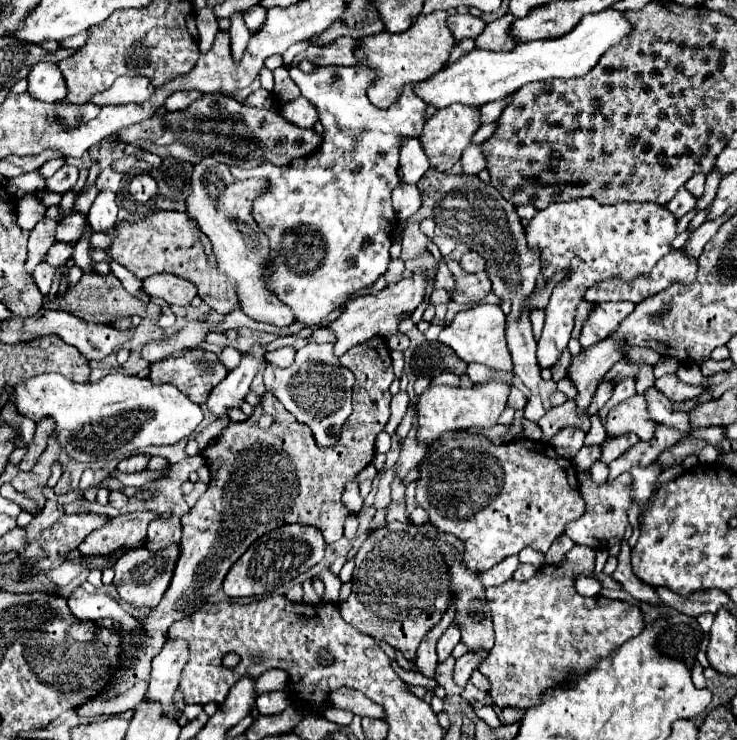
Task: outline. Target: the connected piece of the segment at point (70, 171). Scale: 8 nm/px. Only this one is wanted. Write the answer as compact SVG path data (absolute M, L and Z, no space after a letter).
M66 163L62 165L48 181L46 181L46 187L48 191L56 191L56 193L66 193L70 191L70 187L78 181L78 167Z

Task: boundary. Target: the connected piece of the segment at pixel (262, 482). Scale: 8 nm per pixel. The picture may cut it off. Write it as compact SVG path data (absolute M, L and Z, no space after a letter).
M374 337L368 343L348 349L340 361L356 375L356 383L352 395L354 411L346 419L340 431L340 443L334 449L318 447L310 427L298 423L272 393L264 393L262 403L254 407L250 419L244 423L230 423L216 445L208 447L204 455L212 477L208 491L198 499L190 513L182 517L182 555L162 601L144 619L138 619L144 637L142 633L124 631L114 619L94 621L100 629L108 627L122 637L120 665L98 697L76 707L80 717L124 713L146 697L150 661L166 643L168 627L206 603L222 585L228 569L260 535L286 523L300 523L320 529L326 543L334 543L342 537L344 519L352 515L340 499L344 483L352 481L374 459L376 435L390 417L392 395L388 387L394 381L394 371L390 351L382 337Z

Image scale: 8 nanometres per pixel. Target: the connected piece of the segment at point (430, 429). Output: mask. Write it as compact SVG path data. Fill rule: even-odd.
M490 377L488 381L472 387L436 385L426 389L418 401L418 433L416 433L418 443L428 447L448 431L460 431L468 427L494 427L496 419L502 415L506 407L510 389L512 387L508 383L496 377Z

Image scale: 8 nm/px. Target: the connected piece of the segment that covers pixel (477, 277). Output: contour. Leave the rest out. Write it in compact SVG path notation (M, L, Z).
M448 261L448 269L456 281L456 287L452 293L452 299L456 303L464 303L464 305L480 303L490 293L492 287L490 287L490 279L486 271L468 273L460 267L458 261Z

